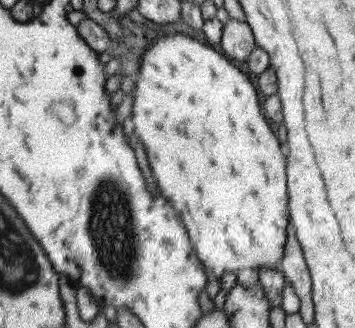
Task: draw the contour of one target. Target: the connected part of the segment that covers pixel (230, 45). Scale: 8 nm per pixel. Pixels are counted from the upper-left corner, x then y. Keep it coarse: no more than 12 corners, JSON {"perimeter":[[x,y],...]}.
{"perimeter":[[232,18],[220,44],[235,63],[247,60],[257,47],[251,27]]}

